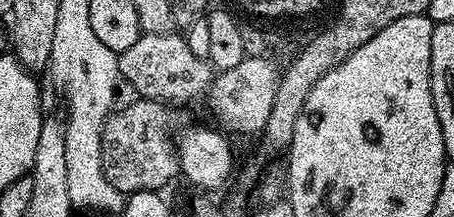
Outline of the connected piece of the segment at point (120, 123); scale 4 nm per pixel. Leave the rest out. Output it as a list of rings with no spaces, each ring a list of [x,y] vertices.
[[[132,99],[125,109],[117,108],[108,114],[108,121],[102,131],[102,167],[106,179],[114,183],[114,187],[122,194],[137,193],[143,189],[163,190],[163,185],[171,183],[180,173],[180,160],[176,154],[174,129],[168,126],[169,106],[163,101]]]

